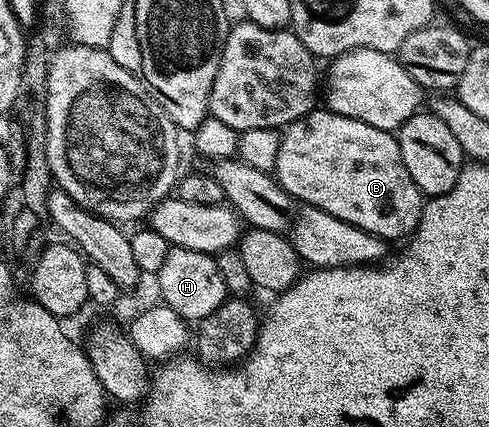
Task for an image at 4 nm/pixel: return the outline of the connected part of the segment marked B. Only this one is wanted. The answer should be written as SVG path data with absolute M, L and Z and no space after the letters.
M325 107L313 108L281 130L280 155L276 155L274 168L276 180L295 202L328 211L328 215L336 215L336 219L344 219L344 223L352 223L383 239L409 238L418 228L424 194L412 183L404 159L400 159L397 136L385 133L378 125L369 125L368 121L345 117Z

